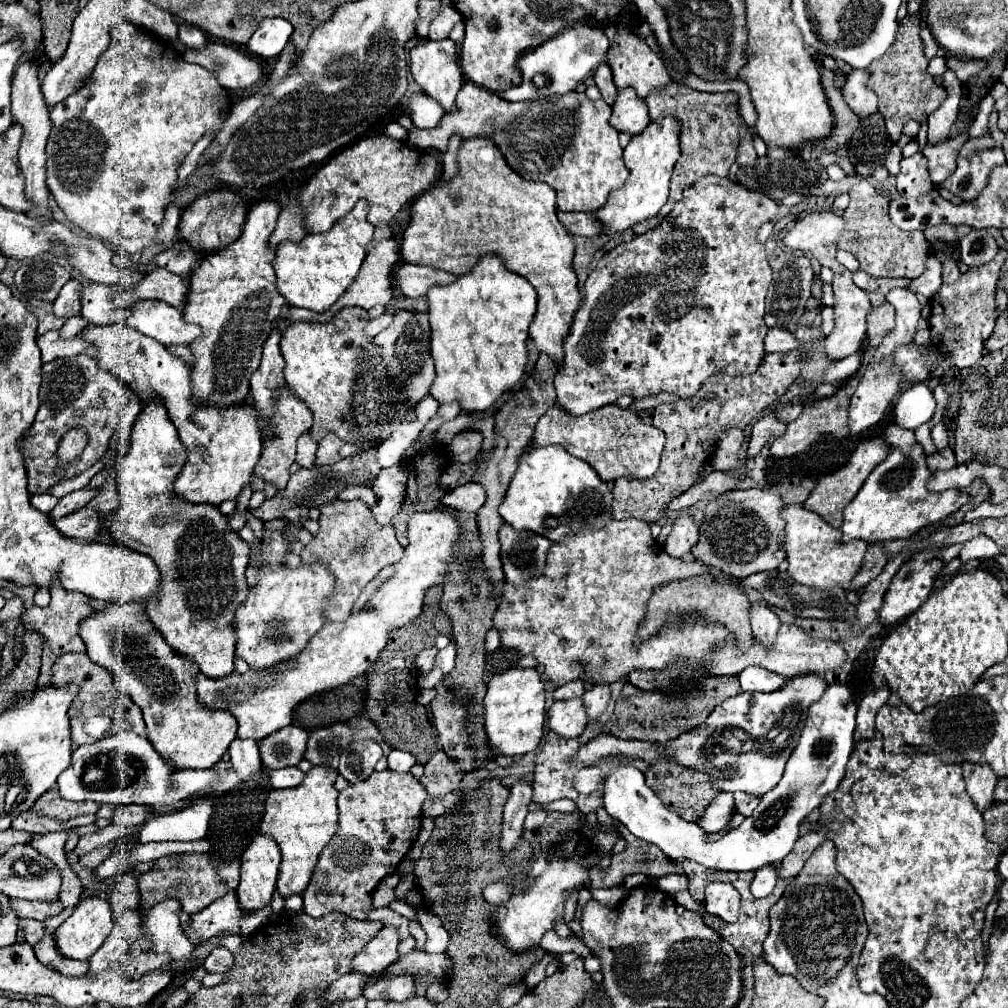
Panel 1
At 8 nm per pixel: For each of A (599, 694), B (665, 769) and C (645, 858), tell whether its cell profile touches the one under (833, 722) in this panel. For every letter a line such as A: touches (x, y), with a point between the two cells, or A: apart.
A: apart
B: touches (664, 804)
C: touches (645, 840)

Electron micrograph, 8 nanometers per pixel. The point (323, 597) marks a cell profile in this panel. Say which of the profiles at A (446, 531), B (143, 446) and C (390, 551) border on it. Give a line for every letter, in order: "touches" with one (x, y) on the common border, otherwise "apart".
A: touches (292, 657)
B: touches (232, 621)
C: touches (334, 583)

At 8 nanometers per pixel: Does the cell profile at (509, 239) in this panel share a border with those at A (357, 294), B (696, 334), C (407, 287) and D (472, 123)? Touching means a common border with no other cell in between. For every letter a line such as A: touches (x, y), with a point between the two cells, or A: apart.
A: touches (399, 252)
B: touches (569, 332)
C: touches (429, 266)
D: touches (523, 176)

